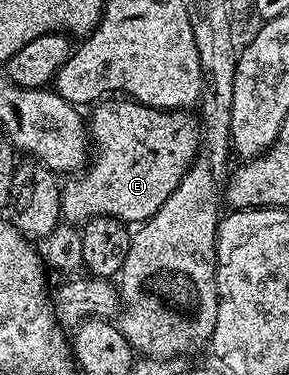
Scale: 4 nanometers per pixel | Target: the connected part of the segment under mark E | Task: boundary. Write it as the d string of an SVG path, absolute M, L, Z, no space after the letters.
M110 97L99 102L88 115L88 130L92 140L92 158L88 166L77 177L65 180L62 187L62 219L67 224L85 225L103 215L120 219L127 225L141 225L151 219L172 197L172 193L180 185L180 181L188 173L198 156L200 123L190 116L186 109L161 111L158 107L149 107L143 103L135 103L129 98Z

